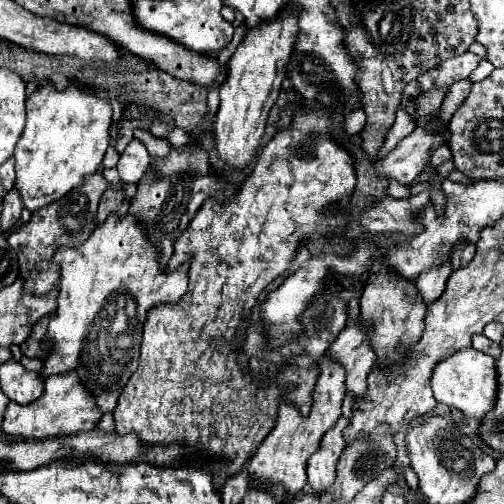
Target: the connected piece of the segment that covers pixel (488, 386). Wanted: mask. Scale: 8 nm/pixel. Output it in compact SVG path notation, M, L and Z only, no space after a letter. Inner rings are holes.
M474 348L458 350L456 354L440 360L432 372L430 386L434 390L434 398L438 402L444 402L446 406L454 406L462 410L466 416L472 416L476 420L482 420L494 406L496 398L496 368L494 358L478 352Z

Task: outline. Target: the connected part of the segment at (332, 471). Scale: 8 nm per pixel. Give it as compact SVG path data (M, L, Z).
M340 416L338 424L330 432L326 432L326 438L322 438L318 452L314 452L314 456L310 456L308 460L308 482L316 494L328 492L330 484L336 478L336 464L346 446L342 430L348 426L348 422L348 418Z

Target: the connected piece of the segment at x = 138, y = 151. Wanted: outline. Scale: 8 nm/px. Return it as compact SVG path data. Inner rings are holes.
M134 138L126 150L120 154L120 162L118 162L118 172L120 172L120 178L124 184L128 182L138 182L142 178L142 174L146 172L146 168L150 166L150 154L146 150L146 146Z

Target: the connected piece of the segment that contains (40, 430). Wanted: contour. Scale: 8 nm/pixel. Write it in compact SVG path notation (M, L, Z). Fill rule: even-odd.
M68 372L68 374L48 376L44 384L44 394L38 400L26 406L10 402L4 414L2 430L8 436L44 440L50 436L68 436L68 434L92 430L96 428L100 418L102 418L102 410L96 408L94 396L90 396L90 392L82 388L82 382L78 380L78 376L74 376L74 372Z

